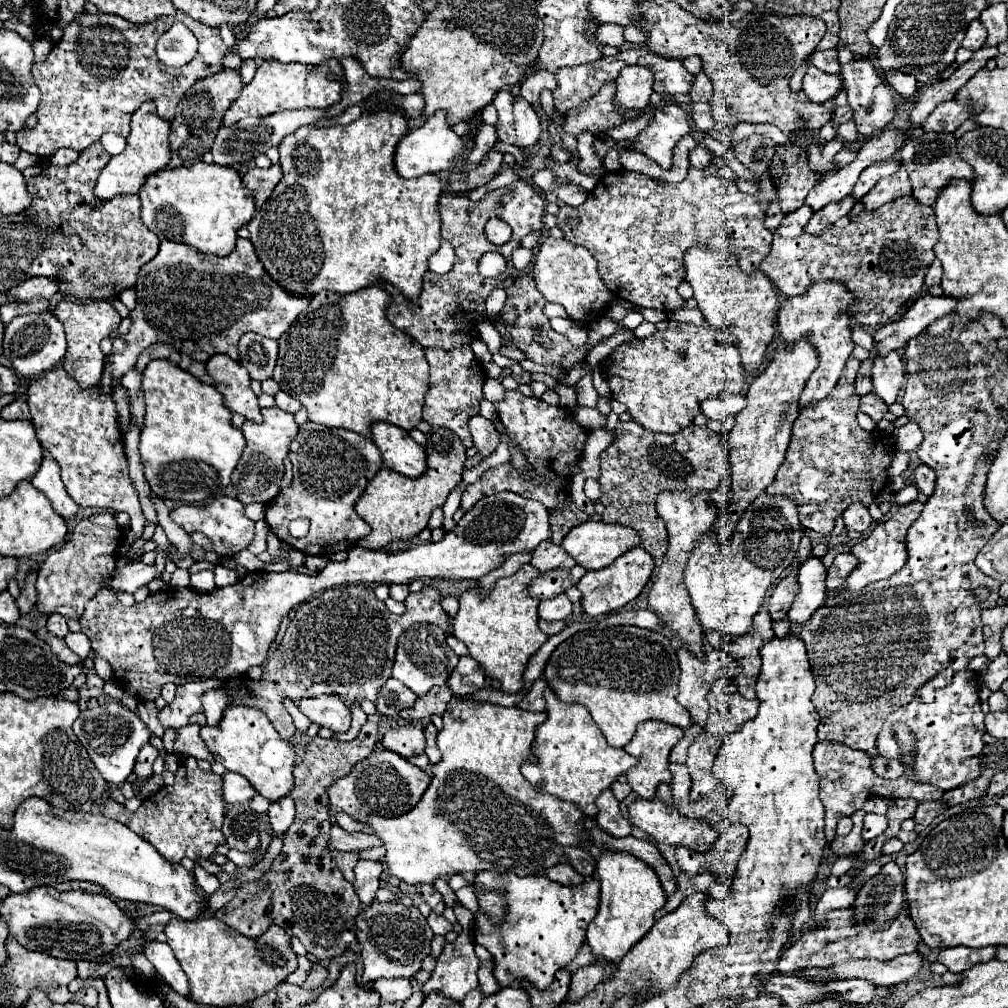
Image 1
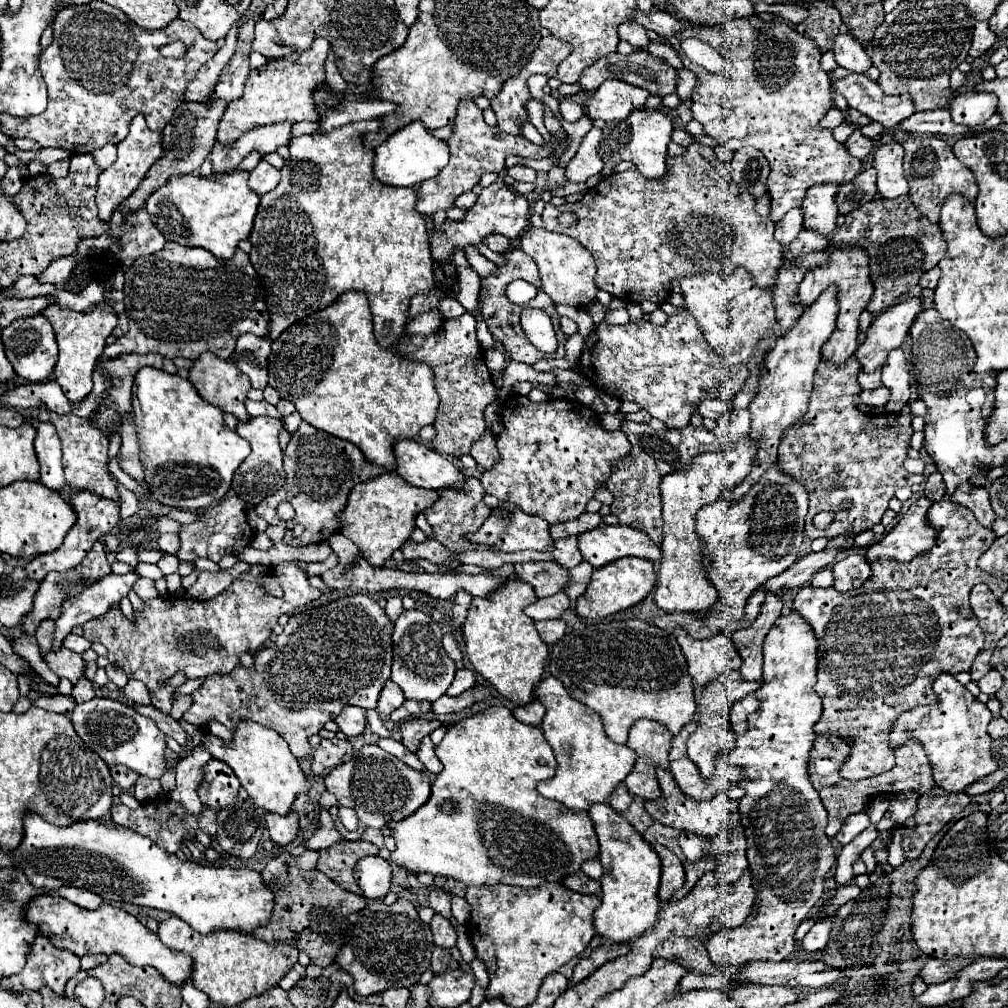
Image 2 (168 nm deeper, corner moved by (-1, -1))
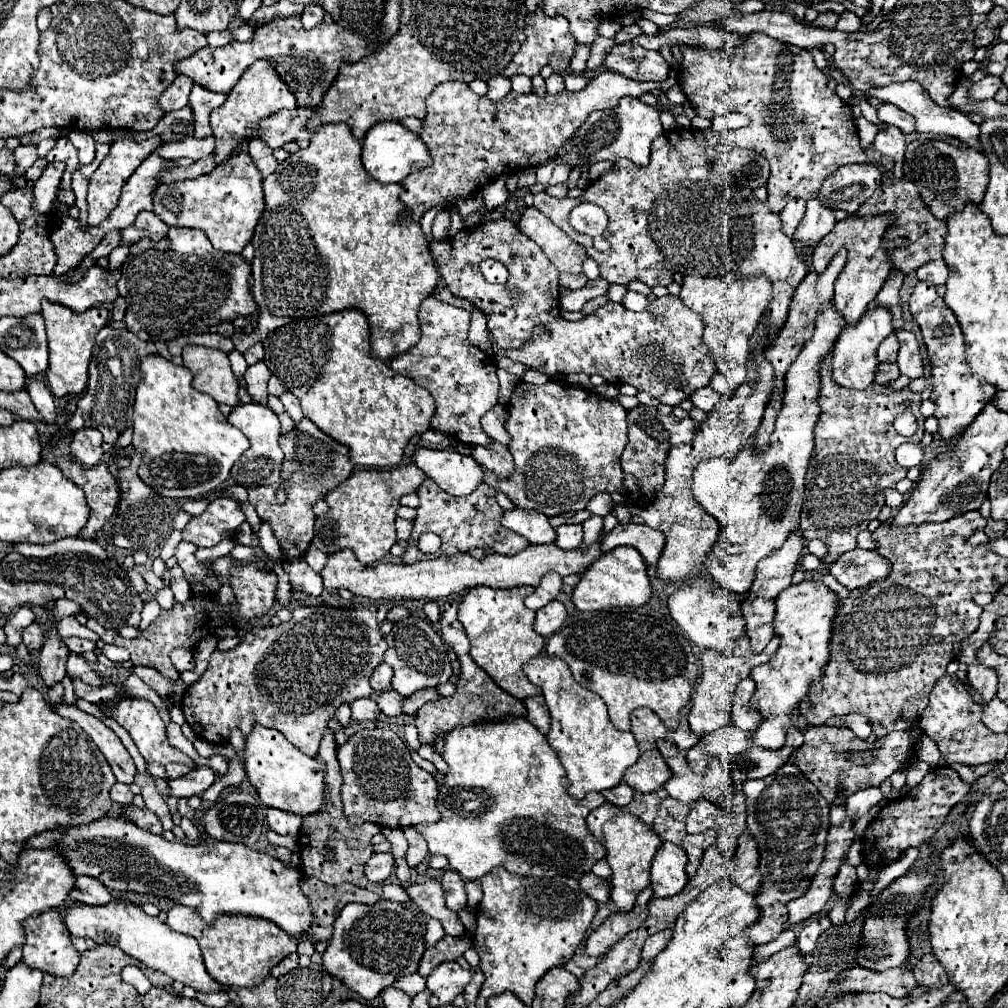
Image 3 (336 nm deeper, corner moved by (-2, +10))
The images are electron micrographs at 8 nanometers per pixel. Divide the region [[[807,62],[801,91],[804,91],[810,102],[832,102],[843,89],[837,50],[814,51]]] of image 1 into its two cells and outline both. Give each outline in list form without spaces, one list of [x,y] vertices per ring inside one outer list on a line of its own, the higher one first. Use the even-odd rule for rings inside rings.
[[[836,49],[814,51],[807,62],[816,66],[816,68],[819,68],[819,70],[822,70],[823,72],[839,75],[841,65],[838,61]]]
[[[808,63],[801,91],[804,91],[810,102],[832,102],[841,89],[843,89],[842,77],[823,72],[816,66]]]

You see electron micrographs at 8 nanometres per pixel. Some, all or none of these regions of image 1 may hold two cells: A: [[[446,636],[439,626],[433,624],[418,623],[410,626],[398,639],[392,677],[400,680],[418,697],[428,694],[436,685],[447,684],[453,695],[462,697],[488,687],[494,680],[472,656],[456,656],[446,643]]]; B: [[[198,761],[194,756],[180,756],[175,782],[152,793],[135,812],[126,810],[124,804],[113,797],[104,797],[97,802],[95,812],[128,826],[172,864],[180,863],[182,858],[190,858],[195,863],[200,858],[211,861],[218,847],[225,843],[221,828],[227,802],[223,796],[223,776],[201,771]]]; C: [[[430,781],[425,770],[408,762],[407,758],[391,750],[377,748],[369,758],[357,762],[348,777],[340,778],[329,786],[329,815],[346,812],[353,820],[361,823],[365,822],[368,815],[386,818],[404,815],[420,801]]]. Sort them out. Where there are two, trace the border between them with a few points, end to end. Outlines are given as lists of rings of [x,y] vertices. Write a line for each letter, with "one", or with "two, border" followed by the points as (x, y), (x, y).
A: two, border (459, 658), (447, 677), (447, 683)
B: one
C: one

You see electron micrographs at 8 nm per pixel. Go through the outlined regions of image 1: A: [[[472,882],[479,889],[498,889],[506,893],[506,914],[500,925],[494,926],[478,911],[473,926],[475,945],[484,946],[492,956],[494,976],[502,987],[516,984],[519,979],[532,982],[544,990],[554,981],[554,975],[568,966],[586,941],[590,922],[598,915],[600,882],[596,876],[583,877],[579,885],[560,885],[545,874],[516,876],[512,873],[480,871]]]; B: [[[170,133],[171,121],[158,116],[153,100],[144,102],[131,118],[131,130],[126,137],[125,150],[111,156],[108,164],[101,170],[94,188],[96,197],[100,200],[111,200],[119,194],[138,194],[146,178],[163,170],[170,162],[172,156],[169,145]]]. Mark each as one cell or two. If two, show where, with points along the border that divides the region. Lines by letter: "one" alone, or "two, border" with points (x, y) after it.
A: one
B: one

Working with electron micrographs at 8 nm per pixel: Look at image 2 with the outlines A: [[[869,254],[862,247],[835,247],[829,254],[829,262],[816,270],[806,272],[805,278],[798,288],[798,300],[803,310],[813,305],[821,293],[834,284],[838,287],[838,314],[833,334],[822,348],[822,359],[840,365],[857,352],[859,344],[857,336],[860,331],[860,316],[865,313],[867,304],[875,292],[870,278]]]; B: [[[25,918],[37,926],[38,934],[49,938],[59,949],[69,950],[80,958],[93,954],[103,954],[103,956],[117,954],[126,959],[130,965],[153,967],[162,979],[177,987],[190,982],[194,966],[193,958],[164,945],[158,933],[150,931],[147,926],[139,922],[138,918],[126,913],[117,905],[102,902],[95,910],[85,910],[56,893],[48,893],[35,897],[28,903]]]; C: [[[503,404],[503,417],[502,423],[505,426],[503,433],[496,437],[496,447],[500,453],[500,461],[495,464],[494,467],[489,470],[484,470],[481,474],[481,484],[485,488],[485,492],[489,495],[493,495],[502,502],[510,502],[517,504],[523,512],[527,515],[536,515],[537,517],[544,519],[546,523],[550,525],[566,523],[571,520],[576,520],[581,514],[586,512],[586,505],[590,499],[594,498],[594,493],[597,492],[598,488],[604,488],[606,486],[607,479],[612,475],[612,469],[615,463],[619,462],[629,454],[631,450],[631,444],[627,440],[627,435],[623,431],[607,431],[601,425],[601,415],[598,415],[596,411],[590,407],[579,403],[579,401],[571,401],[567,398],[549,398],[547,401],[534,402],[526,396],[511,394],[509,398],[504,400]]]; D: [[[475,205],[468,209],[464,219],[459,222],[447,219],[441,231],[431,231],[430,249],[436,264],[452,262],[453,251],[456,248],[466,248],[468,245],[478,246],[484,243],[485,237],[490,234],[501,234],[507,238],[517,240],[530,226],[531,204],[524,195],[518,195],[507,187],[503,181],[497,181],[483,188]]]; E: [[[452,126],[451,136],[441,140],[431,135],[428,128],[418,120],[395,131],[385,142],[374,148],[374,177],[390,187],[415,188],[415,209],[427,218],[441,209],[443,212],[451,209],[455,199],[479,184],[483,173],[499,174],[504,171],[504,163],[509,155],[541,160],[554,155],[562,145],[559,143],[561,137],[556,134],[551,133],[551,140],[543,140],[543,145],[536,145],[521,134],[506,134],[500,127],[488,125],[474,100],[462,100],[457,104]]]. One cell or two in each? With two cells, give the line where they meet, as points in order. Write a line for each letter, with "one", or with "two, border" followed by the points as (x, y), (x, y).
A: one
B: one
C: one
D: one
E: two, border (444, 140), (448, 147), (448, 161), (434, 176), (413, 187)

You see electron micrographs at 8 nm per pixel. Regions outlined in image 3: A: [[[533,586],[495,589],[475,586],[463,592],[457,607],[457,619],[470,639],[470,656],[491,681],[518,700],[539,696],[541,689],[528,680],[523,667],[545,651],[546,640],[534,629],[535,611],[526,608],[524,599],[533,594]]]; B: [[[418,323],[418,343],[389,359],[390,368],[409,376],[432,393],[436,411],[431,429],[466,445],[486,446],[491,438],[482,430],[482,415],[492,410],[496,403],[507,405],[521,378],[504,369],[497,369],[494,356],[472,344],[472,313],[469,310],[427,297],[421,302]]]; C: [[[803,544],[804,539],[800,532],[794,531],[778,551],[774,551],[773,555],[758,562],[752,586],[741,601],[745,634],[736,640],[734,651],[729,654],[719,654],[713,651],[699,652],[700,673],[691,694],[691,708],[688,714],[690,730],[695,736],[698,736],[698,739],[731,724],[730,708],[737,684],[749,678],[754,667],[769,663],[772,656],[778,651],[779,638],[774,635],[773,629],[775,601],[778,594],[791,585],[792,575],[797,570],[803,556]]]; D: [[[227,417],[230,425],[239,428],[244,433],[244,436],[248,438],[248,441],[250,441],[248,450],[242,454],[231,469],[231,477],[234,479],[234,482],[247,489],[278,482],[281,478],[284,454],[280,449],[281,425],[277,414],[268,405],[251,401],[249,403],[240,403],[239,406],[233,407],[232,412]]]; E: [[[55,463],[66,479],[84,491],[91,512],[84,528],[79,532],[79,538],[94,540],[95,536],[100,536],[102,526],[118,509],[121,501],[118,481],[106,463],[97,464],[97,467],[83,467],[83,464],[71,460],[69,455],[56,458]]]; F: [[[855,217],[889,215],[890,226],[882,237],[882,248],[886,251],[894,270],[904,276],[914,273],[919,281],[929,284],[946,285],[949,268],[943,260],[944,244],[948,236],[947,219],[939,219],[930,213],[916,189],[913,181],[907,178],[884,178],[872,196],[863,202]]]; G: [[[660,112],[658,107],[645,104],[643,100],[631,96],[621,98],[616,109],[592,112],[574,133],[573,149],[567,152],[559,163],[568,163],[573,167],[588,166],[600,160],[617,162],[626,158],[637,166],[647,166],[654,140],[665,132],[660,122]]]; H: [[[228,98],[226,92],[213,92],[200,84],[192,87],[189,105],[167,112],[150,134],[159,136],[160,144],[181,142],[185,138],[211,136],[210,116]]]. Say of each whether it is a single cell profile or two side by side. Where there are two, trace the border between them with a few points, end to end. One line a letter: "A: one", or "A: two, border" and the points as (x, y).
A: one
B: two, border (497, 369), (499, 386), (499, 402)
C: two, border (745, 634), (750, 649), (754, 653), (759, 653), (775, 635)
D: one
E: one
F: two, border (942, 259), (928, 261), (920, 265), (913, 272)
G: one
H: two, border (188, 105), (192, 110), (194, 136)

